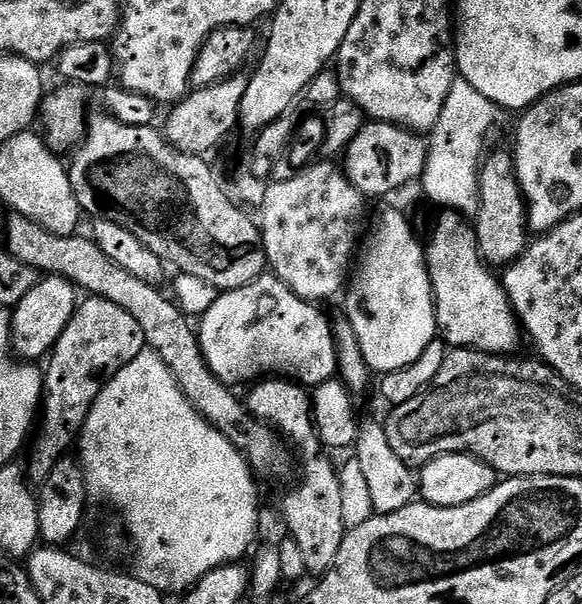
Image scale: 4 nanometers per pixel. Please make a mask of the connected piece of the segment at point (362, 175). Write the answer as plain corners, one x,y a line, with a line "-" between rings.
368,121
353,136
341,158
341,165
353,188
357,188
368,200
383,198
410,182
418,183
423,177
427,163
429,142
422,133
407,129
406,126
395,126
391,122

